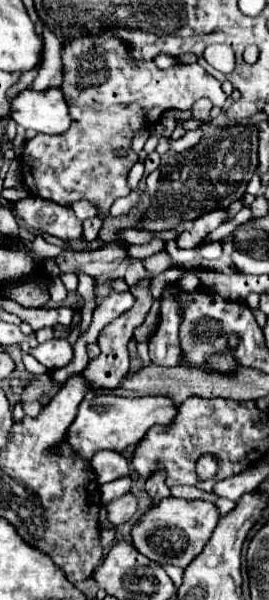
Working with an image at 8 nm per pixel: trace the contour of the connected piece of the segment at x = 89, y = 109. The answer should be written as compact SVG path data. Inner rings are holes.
M86 36L86 40L70 40L70 44L64 44L62 48L62 64L64 64L64 82L60 90L66 98L72 98L70 102L70 118L72 124L66 132L56 136L36 134L24 144L24 152L20 158L24 184L26 188L44 200L56 202L60 206L72 206L76 200L88 200L98 208L100 216L108 214L108 208L116 198L128 196L128 172L132 164L138 160L138 156L130 150L130 132L150 126L160 120L160 116L170 110L192 110L194 102L200 98L208 98L214 106L222 108L228 96L220 88L220 80L210 76L202 66L190 64L182 66L176 64L168 70L156 68L150 64L134 64L132 60L126 60L126 44L120 44L120 40L114 40L114 36ZM116 150L126 150L126 156L116 156Z

